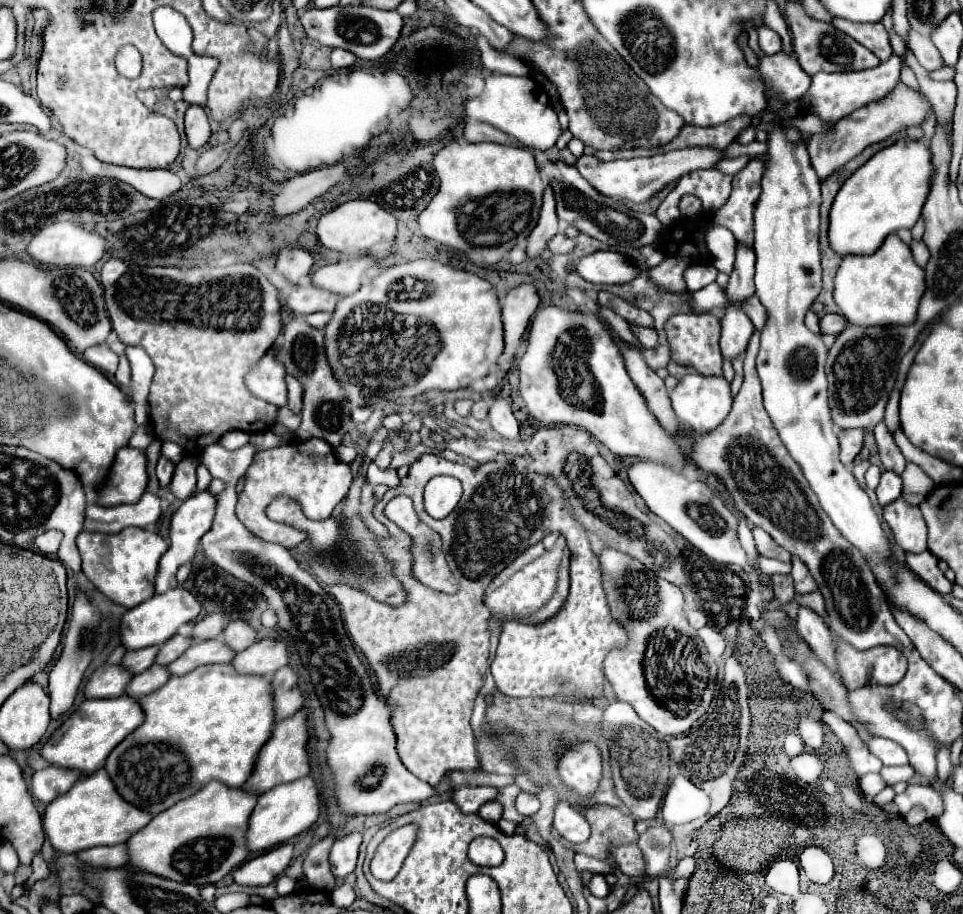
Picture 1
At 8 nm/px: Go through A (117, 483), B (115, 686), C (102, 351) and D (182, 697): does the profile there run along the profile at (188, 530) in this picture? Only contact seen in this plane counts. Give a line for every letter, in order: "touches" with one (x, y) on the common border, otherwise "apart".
A: apart
B: apart
C: apart
D: apart

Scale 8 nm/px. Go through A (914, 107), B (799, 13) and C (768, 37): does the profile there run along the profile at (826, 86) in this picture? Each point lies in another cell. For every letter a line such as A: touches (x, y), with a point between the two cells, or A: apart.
A: touches (867, 104)
B: touches (846, 69)
C: apart

